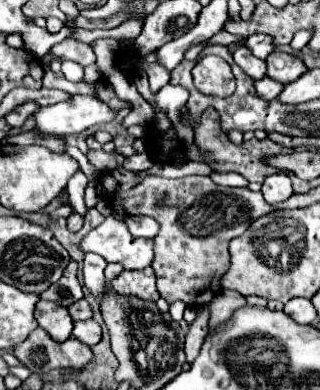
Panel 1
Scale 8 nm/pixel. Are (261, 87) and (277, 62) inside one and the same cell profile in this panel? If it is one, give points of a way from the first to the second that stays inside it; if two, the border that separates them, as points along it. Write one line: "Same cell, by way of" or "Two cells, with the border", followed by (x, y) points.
Two cells, with the border (267, 76), (271, 77), (274, 81), (279, 81), (280, 83), (283, 83), (285, 86)

